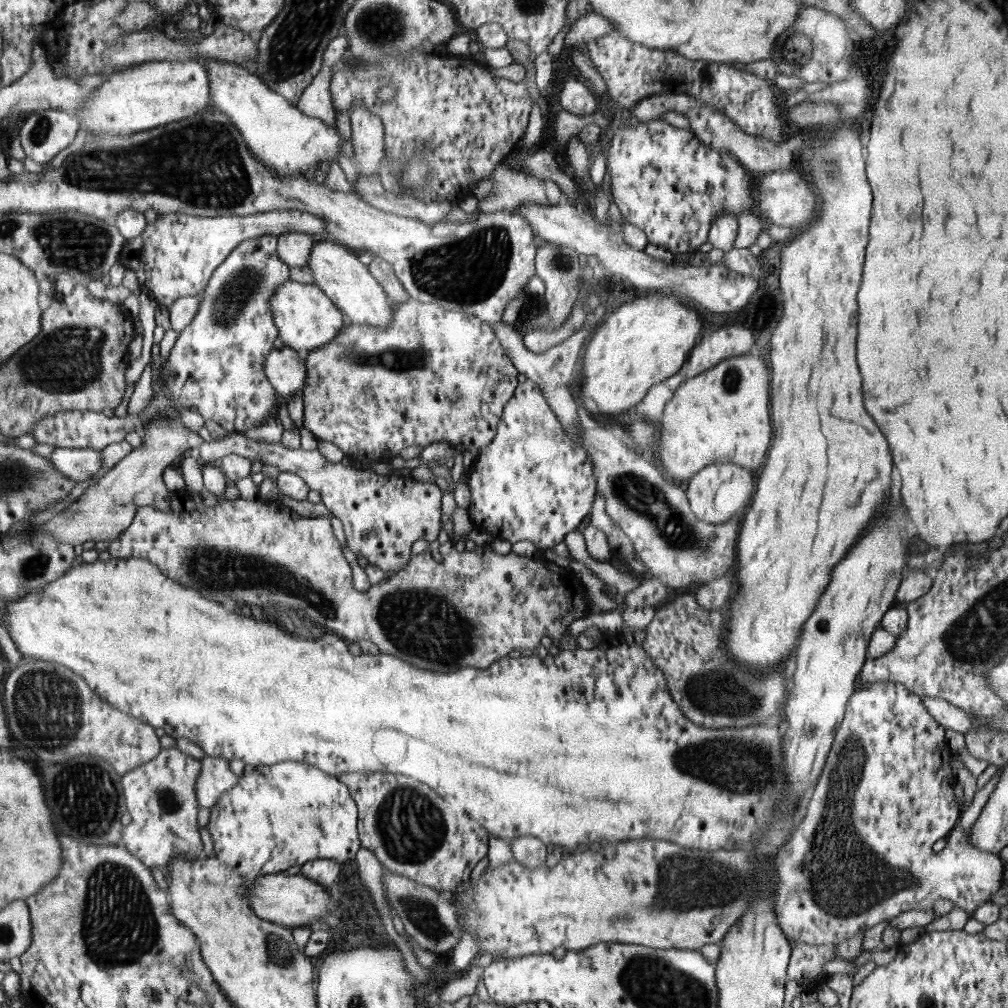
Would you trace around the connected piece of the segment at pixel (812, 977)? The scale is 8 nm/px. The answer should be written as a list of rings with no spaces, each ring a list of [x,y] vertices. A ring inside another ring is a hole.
[[[792,943],[788,980],[796,980],[804,991],[820,990],[831,976],[823,969],[824,963],[839,958],[835,947],[834,944]]]

